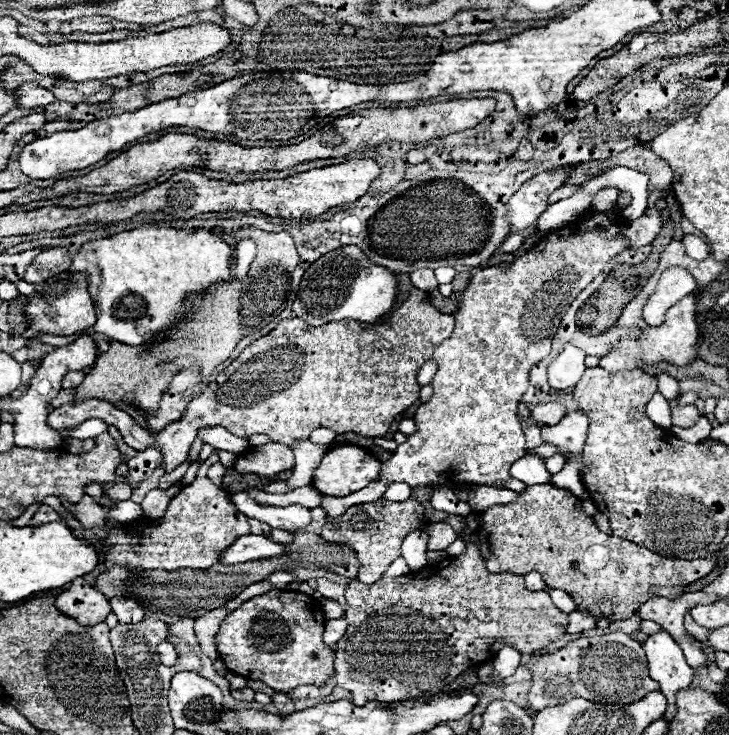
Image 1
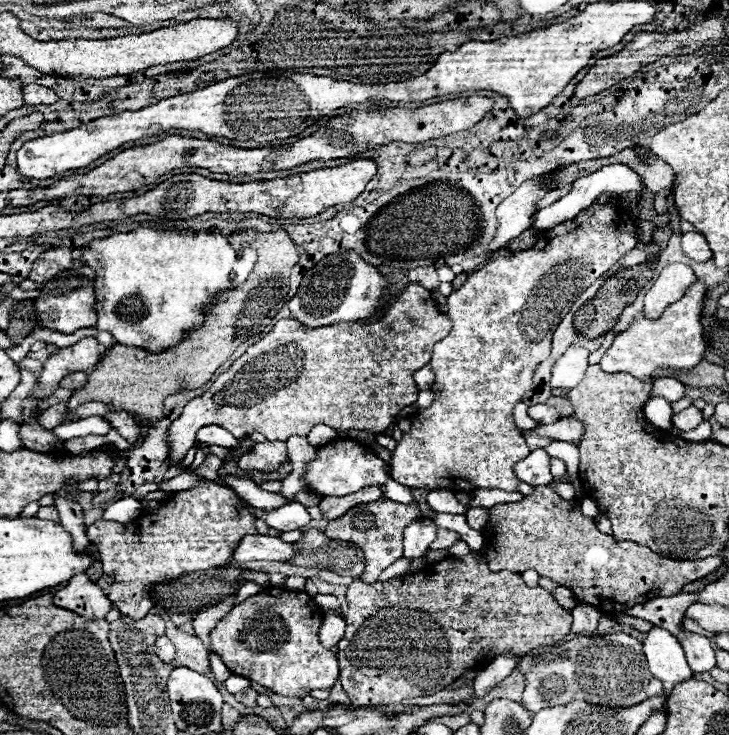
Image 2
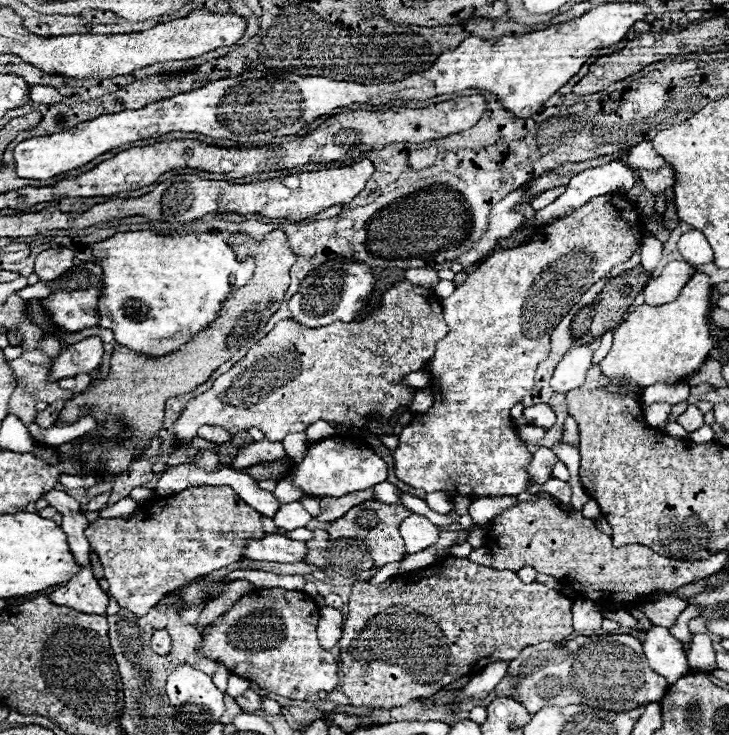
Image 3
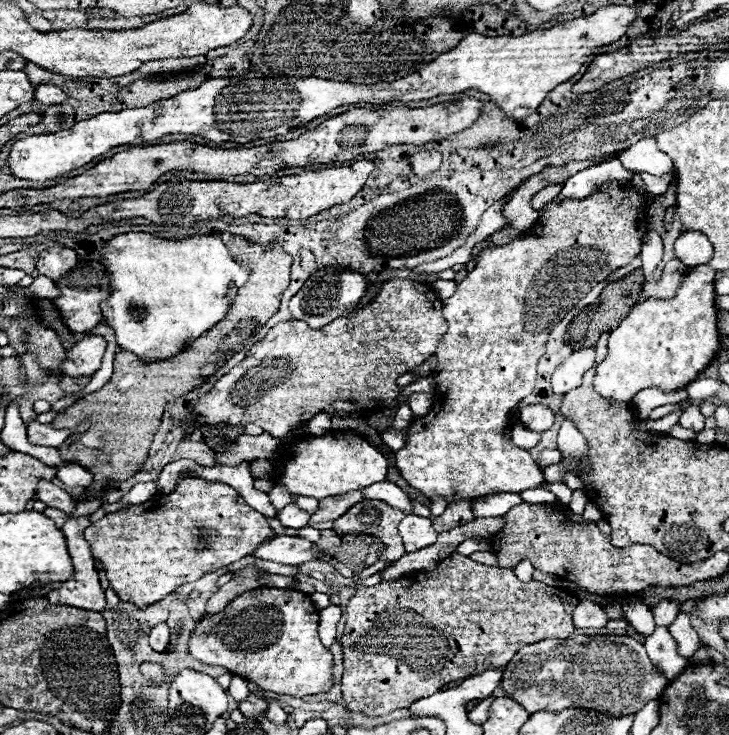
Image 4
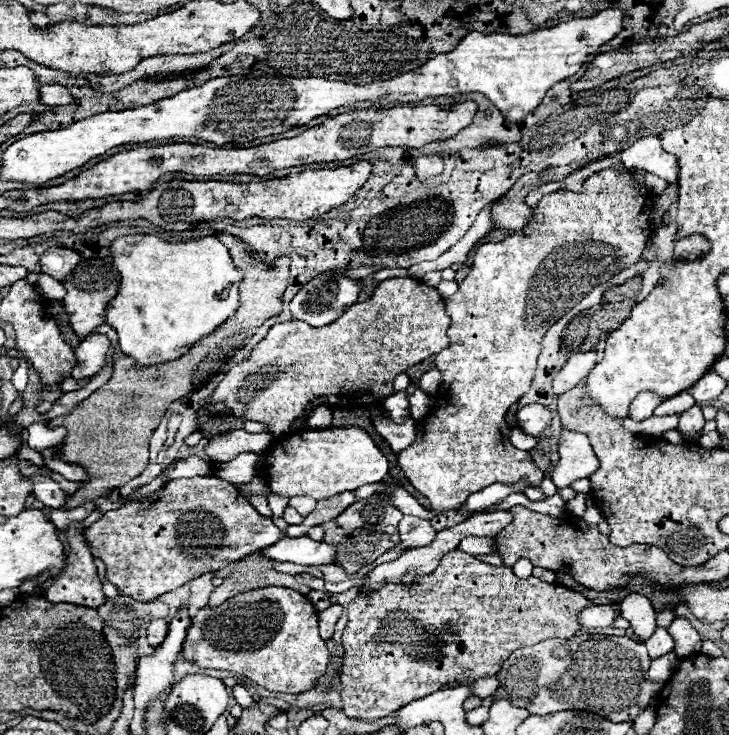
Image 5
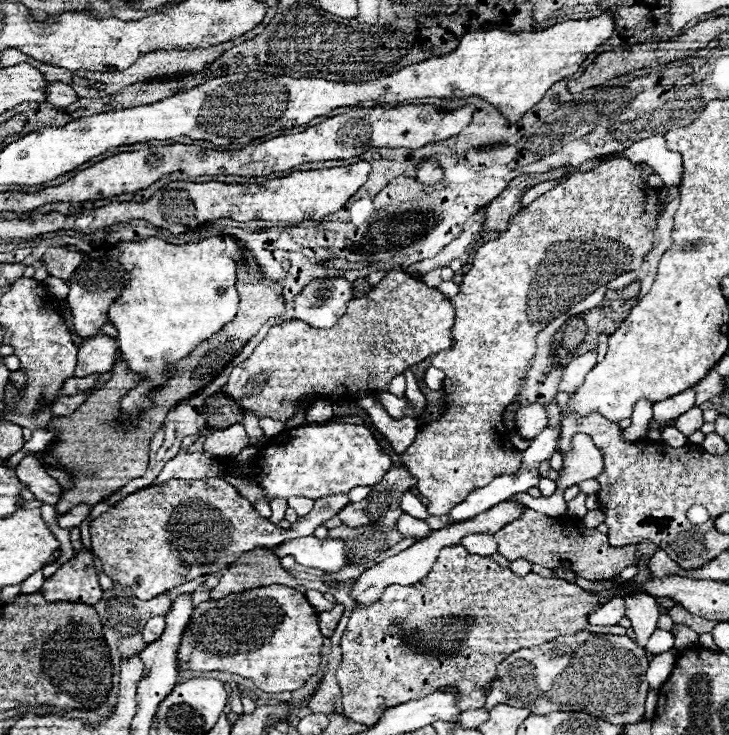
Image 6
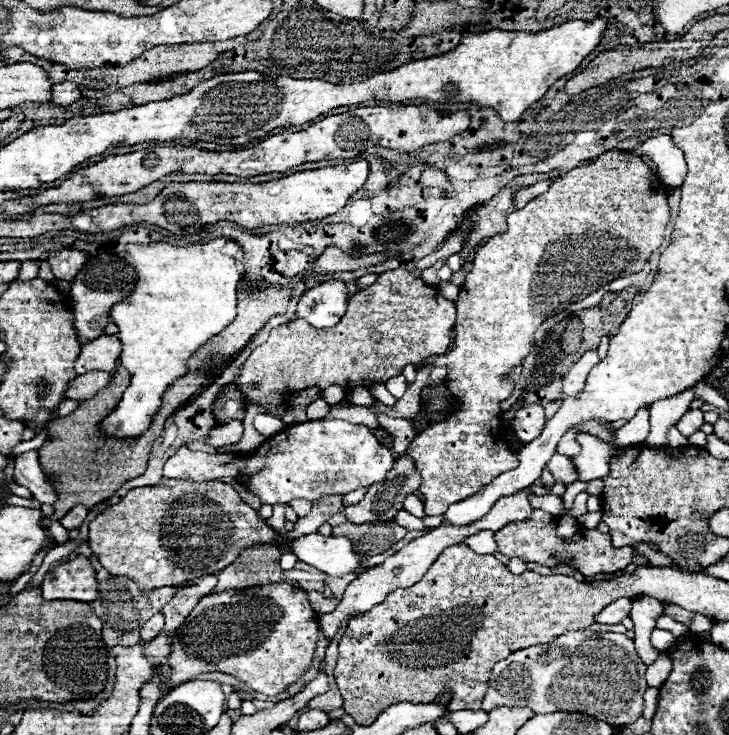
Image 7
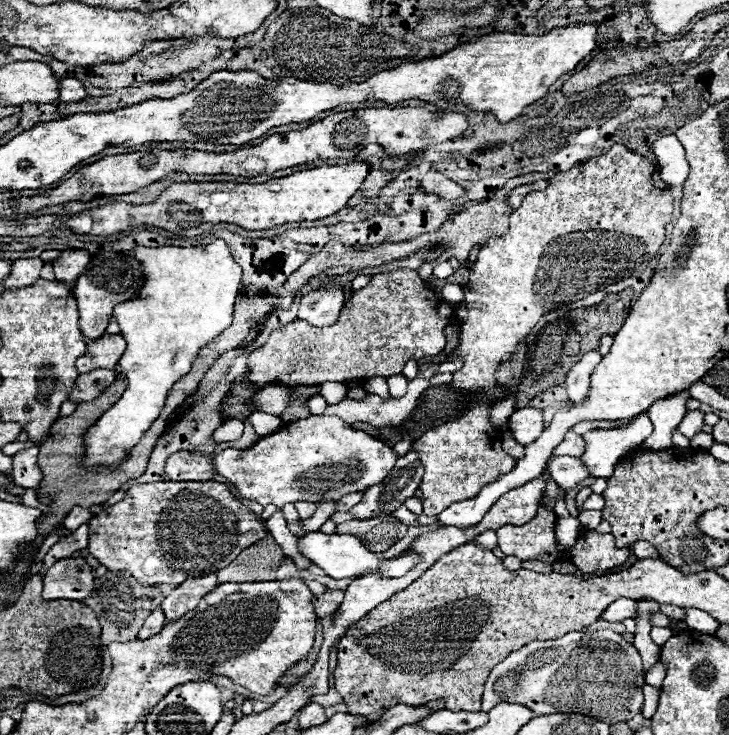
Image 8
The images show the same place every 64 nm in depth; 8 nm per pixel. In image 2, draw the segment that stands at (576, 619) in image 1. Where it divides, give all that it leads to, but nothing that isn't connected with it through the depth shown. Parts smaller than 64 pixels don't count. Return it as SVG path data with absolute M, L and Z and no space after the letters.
M578 603L572 610L572 632L582 632L582 630L596 630L598 628L598 620L600 620L600 612L590 606L590 604Z

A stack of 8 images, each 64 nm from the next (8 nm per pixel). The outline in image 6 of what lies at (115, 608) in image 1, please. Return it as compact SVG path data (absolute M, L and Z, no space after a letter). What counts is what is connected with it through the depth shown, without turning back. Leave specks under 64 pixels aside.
M224 478L168 480L164 484L140 488L128 494L122 502L118 502L108 512L92 520L90 522L90 538L92 538L90 550L102 560L102 568L112 580L132 586L136 598L150 600L198 576L214 574L222 568L228 568L236 558L242 556L242 552L248 552L254 548L274 548L282 544L284 540L310 536L328 518L336 516L346 504L350 504L348 494L334 494L320 498L318 502L314 502L314 508L310 514L298 518L298 522L294 522L292 528L280 530L280 526L262 518L254 510L254 506L236 492L232 484L224 482Z

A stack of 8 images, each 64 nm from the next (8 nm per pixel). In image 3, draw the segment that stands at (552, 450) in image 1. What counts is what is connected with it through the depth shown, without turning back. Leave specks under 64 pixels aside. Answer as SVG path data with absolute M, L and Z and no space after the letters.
M562 442L556 444L552 450L568 466L568 470L570 470L570 482L572 482L574 476L578 476L578 466L580 466L580 454L578 454L578 450L572 448L572 446L566 446Z

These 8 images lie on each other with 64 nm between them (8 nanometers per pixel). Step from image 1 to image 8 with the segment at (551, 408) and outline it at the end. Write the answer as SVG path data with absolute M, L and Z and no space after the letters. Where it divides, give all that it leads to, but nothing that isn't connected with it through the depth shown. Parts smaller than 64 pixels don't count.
M520 408L520 410L516 410L510 416L508 424L510 424L510 432L512 432L514 440L524 444L524 446L534 442L544 430L542 412L538 408Z

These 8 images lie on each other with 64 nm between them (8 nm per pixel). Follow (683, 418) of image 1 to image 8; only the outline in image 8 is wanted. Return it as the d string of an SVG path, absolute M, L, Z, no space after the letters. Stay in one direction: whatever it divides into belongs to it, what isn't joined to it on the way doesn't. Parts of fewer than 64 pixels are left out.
M690 410L686 412L684 420L678 426L678 432L682 432L686 438L694 438L704 426L704 412L700 410Z

